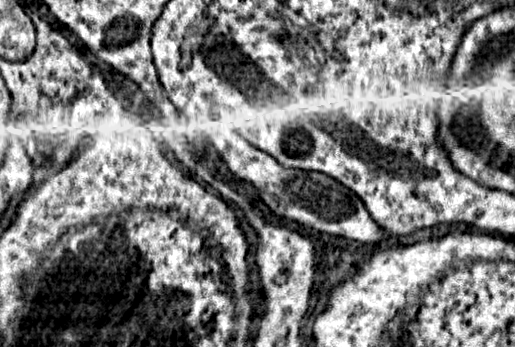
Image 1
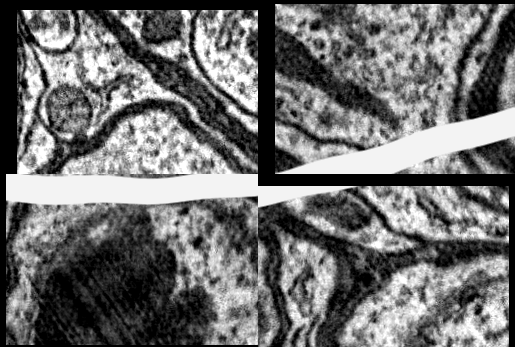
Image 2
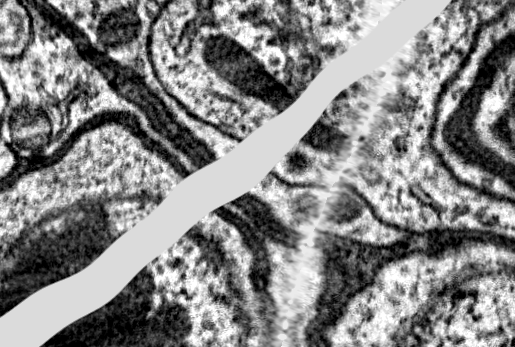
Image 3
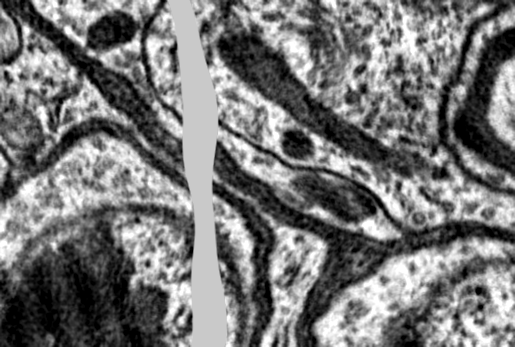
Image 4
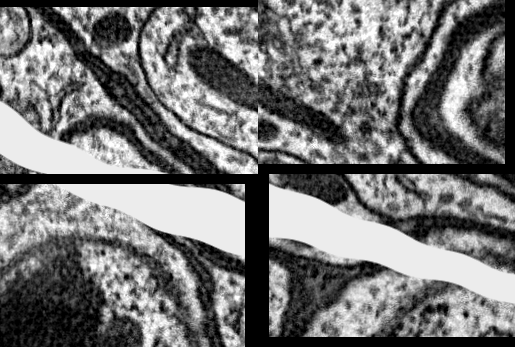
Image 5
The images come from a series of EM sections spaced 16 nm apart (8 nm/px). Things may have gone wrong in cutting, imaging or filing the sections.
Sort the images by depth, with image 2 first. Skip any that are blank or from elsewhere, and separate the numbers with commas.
2, 3, 5, 4, 1

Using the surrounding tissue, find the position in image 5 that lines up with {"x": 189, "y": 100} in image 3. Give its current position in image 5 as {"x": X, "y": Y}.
{"x": 186, "y": 112}

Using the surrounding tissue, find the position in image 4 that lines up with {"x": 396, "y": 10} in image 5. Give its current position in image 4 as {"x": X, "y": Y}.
{"x": 430, "y": 23}

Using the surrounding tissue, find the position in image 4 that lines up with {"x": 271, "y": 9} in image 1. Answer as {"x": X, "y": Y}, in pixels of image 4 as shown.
{"x": 301, "y": 7}

